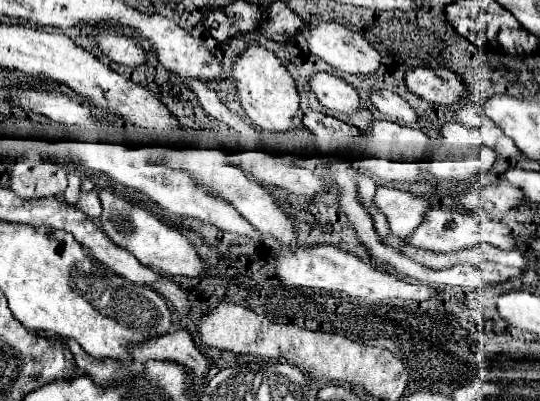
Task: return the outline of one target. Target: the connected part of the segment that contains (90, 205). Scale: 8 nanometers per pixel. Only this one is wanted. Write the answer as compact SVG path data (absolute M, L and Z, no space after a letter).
M95 190L93 192L81 192L75 208L81 210L83 214L87 214L89 220L97 220L101 216L101 202L99 202L99 196Z

